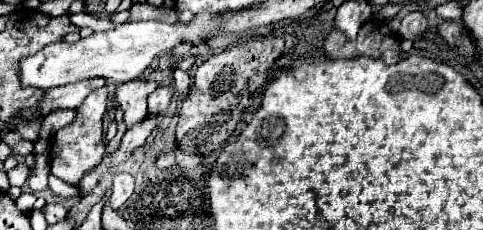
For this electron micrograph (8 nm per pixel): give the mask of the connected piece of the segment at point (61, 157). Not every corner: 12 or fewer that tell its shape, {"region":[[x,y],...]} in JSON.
{"region":[[107,87],[51,139],[51,173],[77,185],[105,153]]}

